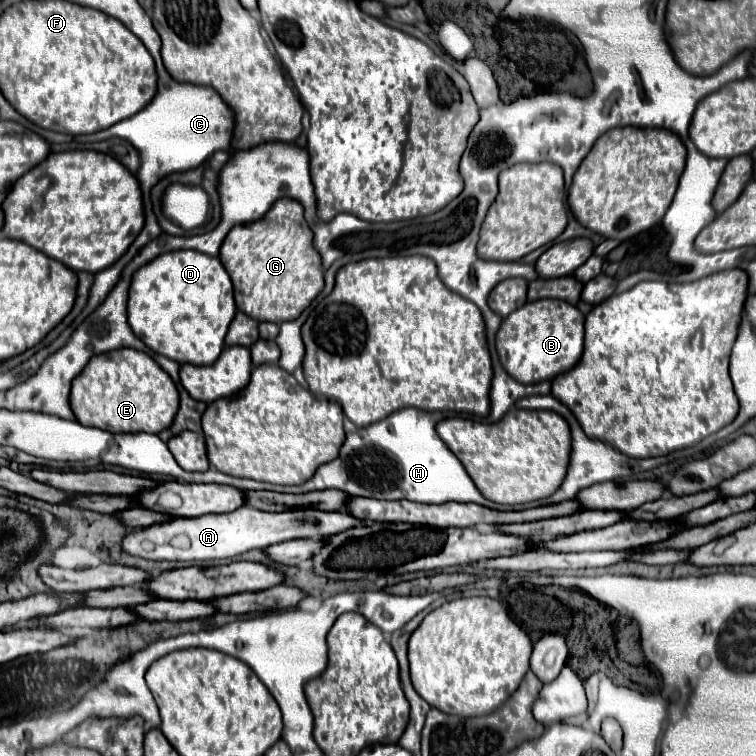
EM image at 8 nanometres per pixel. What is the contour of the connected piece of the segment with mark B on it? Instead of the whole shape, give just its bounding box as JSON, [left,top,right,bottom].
[496,300,584,384]

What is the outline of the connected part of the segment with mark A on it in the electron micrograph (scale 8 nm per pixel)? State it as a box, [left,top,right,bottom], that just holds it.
[122,506,360,560]

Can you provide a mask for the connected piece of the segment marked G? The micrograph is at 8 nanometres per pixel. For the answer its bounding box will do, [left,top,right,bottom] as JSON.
[220,198,324,322]

